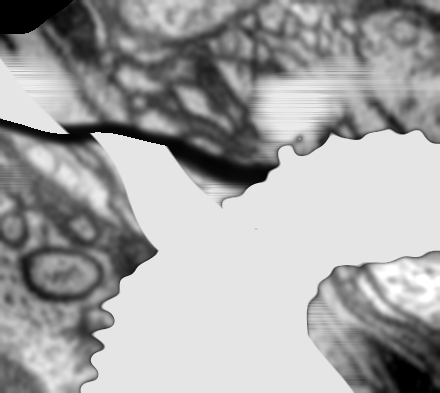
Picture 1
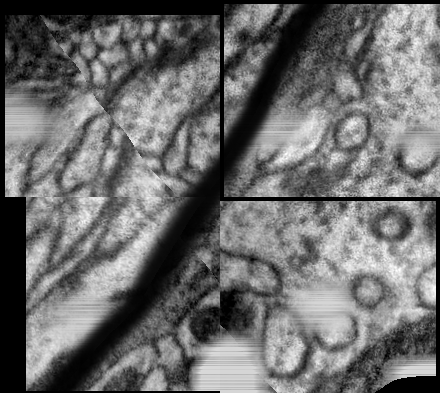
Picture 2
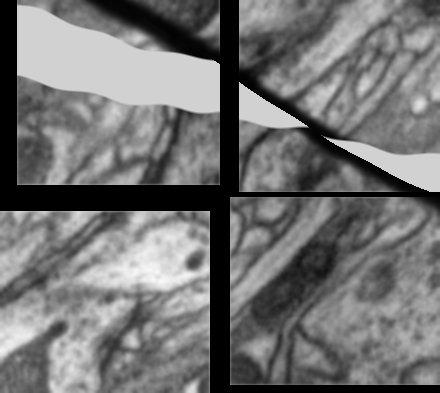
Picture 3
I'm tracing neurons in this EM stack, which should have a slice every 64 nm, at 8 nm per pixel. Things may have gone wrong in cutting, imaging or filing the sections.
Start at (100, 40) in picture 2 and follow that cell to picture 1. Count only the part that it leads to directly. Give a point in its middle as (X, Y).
(307, 12)

